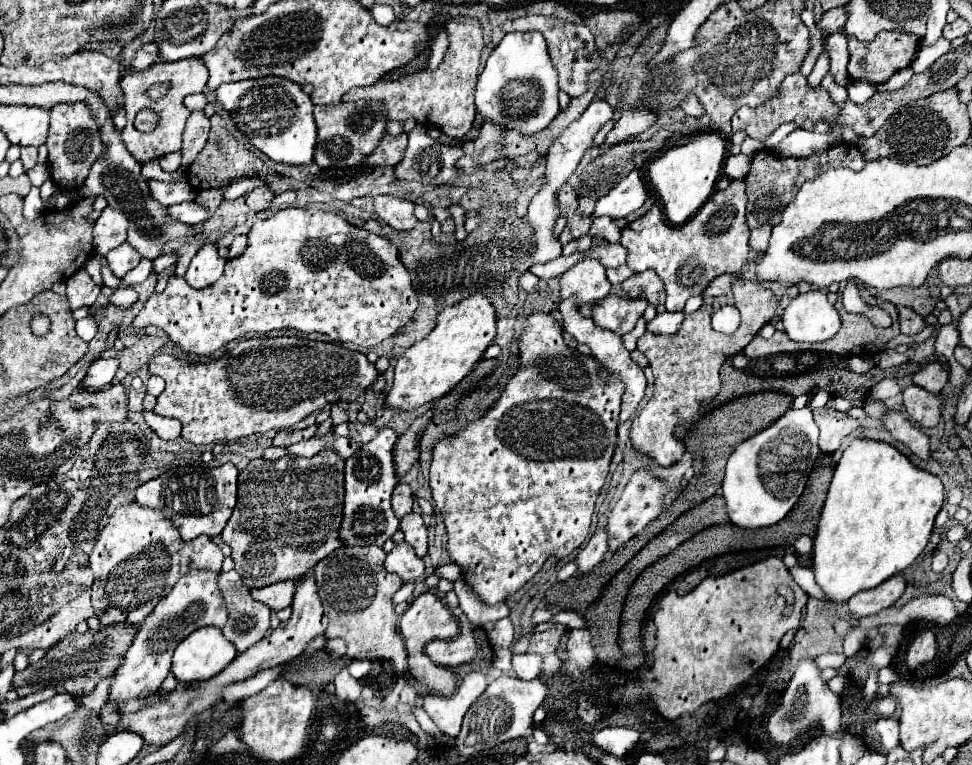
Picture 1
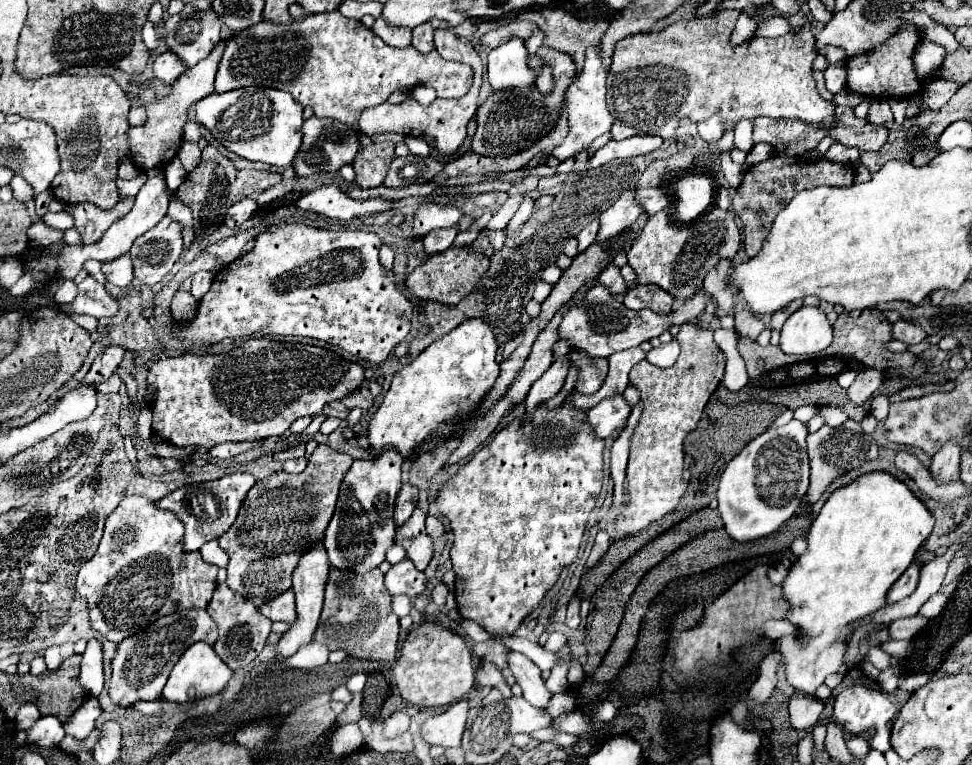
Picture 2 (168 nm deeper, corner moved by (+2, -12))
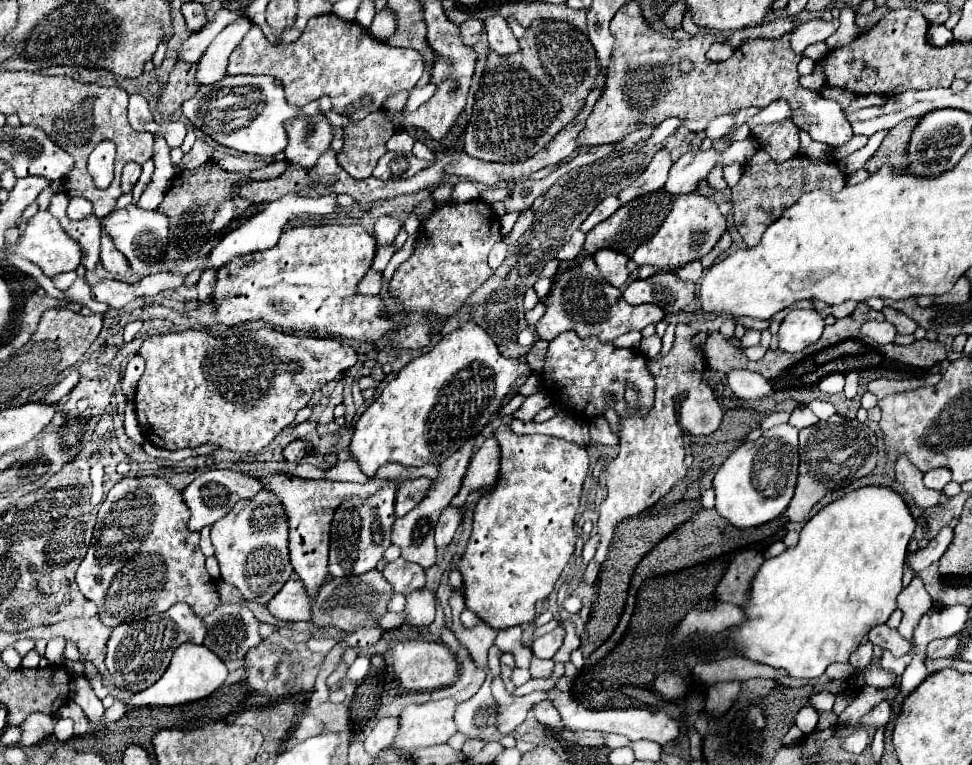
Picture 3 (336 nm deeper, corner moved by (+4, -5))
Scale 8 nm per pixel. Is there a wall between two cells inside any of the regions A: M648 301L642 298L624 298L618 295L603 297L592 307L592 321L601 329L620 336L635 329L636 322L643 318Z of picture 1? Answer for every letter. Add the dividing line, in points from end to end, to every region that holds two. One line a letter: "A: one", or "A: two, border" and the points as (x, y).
A: one

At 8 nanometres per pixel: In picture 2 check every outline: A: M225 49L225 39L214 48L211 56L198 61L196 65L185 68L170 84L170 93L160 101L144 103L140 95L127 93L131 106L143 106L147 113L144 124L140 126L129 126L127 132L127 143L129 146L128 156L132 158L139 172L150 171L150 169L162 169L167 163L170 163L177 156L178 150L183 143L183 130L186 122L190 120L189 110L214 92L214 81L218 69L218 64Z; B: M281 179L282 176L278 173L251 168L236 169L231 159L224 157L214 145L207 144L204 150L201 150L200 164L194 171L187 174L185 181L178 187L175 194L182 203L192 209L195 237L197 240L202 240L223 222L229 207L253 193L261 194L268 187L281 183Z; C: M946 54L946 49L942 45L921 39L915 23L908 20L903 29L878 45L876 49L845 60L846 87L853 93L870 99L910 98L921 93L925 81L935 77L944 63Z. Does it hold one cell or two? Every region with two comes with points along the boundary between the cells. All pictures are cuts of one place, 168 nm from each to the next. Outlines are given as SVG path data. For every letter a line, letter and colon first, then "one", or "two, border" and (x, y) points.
A: one
B: one
C: two, border (922, 39), (916, 45), (911, 60), (914, 74), (923, 82)

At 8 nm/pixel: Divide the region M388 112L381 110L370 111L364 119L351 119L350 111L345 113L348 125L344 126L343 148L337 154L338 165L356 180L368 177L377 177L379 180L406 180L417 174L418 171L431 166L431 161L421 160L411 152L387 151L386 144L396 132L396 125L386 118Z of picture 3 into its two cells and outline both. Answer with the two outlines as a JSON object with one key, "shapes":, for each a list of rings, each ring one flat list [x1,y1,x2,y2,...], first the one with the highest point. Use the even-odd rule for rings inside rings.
{"shapes":[[[381,110,370,111,364,119,351,119,350,111,345,113,348,118,348,125,344,126,343,131,343,148,340,154,337,154,338,165,356,180,364,180,365,178,372,177,375,167,377,166,378,159,386,154,386,144,388,140,396,132,396,125,392,126,392,122,386,118,389,116,388,112]],[[386,151,378,159,372,177,379,180,406,180,418,171,431,166,431,161,421,160,411,152]]]}

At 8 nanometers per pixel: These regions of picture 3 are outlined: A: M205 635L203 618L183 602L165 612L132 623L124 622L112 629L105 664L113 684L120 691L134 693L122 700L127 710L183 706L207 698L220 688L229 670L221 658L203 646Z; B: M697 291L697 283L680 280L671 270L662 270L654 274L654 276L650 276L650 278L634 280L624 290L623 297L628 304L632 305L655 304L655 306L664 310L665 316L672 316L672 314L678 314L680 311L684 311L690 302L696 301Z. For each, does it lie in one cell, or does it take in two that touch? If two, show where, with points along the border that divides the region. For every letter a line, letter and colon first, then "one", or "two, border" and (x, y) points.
A: two, border (202, 645), (189, 641), (182, 643), (171, 655), (160, 677), (146, 689), (134, 694)
B: one

